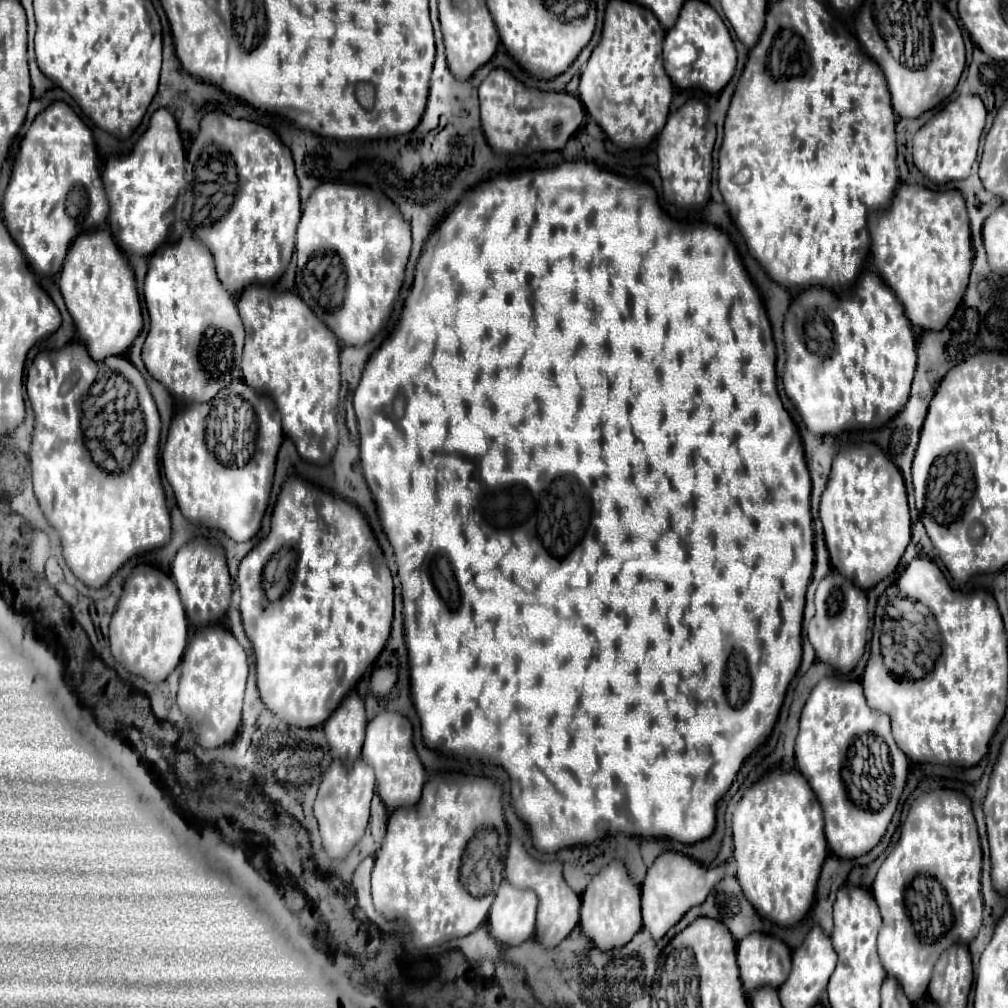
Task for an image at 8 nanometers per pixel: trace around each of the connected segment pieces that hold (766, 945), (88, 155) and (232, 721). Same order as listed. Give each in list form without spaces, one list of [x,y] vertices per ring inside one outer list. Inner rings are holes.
[[[752,932],[738,942],[738,968],[744,990],[752,992],[770,984],[780,988],[790,974],[790,948],[774,938],[760,932]]]
[[[54,102],[52,106],[48,106],[42,114],[36,116],[30,130],[26,132],[20,144],[20,152],[14,160],[10,184],[4,192],[2,214],[10,236],[14,236],[14,242],[22,248],[30,268],[36,274],[46,274],[46,276],[58,274],[74,236],[86,230],[94,230],[106,222],[108,200],[102,188],[102,178],[96,162],[98,158],[94,154],[94,140],[90,128],[64,102]]]
[[[206,626],[198,630],[186,646],[180,668],[182,676],[176,702],[184,716],[194,718],[198,728],[196,742],[206,750],[230,744],[240,726],[240,712],[248,676],[248,660],[244,648],[226,628]]]

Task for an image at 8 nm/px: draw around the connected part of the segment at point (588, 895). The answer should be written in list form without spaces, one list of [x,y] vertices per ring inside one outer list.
[[[612,860],[606,868],[602,868],[598,876],[592,878],[586,892],[582,894],[580,928],[582,928],[582,934],[588,940],[594,940],[594,946],[602,952],[622,948],[642,928],[640,888],[630,880],[626,866],[620,860]]]

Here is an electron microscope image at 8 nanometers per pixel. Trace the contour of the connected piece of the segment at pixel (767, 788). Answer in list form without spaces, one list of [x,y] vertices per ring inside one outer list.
[[[776,770],[752,784],[732,816],[736,878],[754,910],[778,926],[798,924],[814,904],[816,882],[828,856],[822,808],[796,770]]]

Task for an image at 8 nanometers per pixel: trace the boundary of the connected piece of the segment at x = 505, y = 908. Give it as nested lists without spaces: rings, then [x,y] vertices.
[[[502,880],[488,914],[490,936],[504,946],[518,946],[534,936],[538,896]]]

